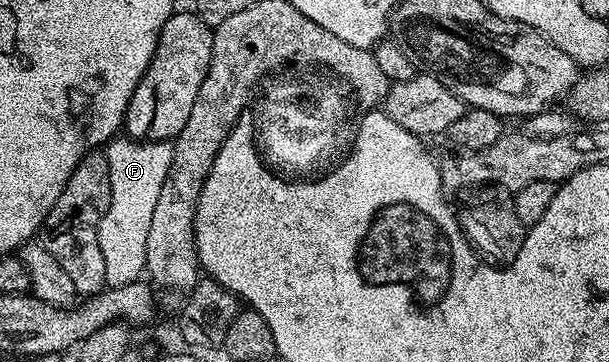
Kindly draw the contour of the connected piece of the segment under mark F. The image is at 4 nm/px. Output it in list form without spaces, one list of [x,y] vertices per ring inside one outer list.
[[[118,135],[105,146],[110,172],[110,202],[104,219],[98,224],[100,251],[104,251],[107,282],[127,285],[146,273],[148,226],[152,223],[152,210],[160,199],[160,187],[172,167],[174,147],[170,141],[147,141]]]

